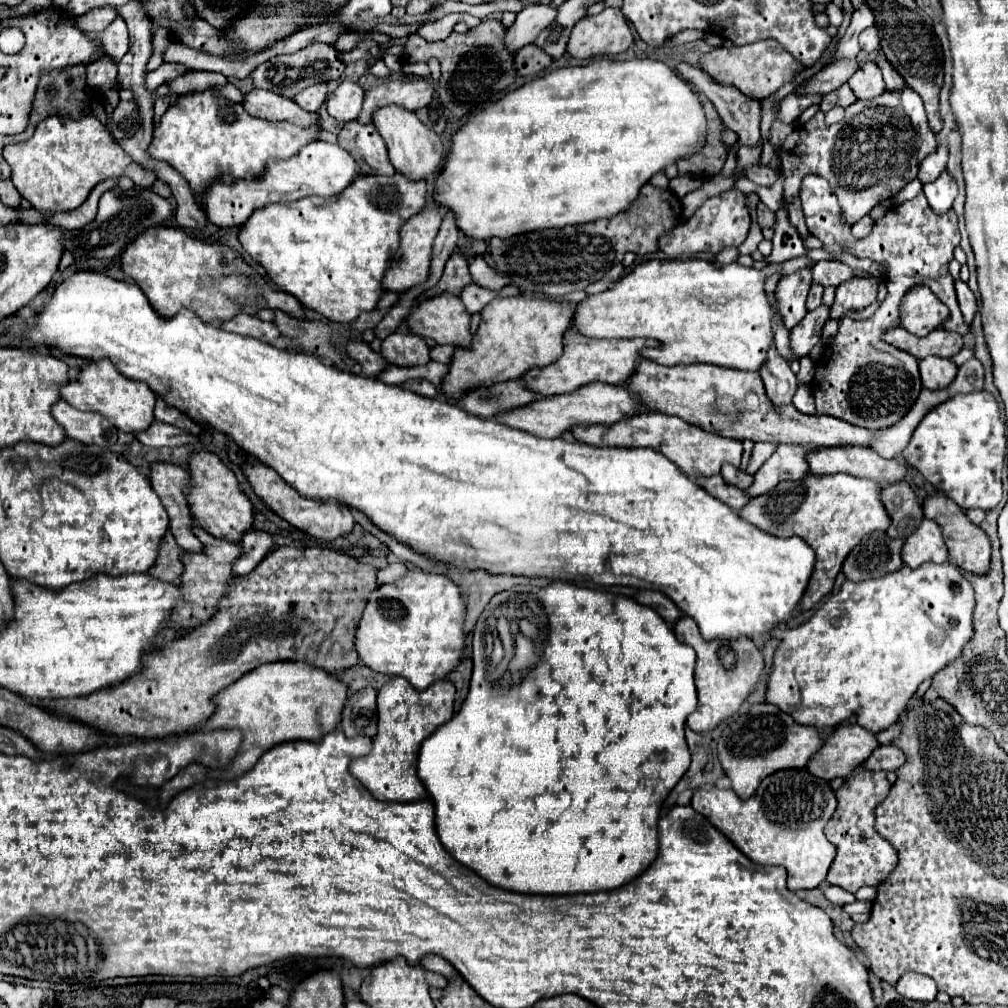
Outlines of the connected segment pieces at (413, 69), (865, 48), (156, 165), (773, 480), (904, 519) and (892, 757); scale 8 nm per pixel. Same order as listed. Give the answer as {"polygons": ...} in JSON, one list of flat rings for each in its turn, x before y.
{"polygons":[[[406,63,402,71,404,71,404,73,412,73,412,75,416,75,416,77,422,77,422,79,430,81,430,69,428,69,426,63,416,63,416,65]],[[868,27,860,33,860,49,862,53,876,53,878,51,878,33,876,33,876,27]],[[152,159,146,169,156,173,156,177,170,187,172,197,178,203,178,209,176,209,178,225,182,225,182,227,204,227,206,225,206,215,204,215,202,207,196,203,196,199,192,197,188,183,172,167,166,167,164,163]],[[778,445,774,455,754,473,754,485,746,493,756,497,774,489,782,479,800,479,808,475,810,467,806,457,818,447,804,445]],[[906,481,892,485,880,483,880,487,882,487,882,501,892,519,892,525,888,527,888,537,890,539,910,537,924,519,922,505,918,503,916,493]],[[888,745,888,747,878,747,868,761,864,763,866,769,884,769,884,771,898,771,906,763,906,755,900,747]]]}

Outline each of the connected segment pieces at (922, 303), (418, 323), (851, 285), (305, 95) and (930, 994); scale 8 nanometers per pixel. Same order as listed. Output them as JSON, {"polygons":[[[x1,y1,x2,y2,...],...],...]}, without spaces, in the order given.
{"polygons":[[[924,285,912,289,900,305,900,325,918,337,942,327,948,317,946,305]],[[440,295,422,301,420,307,408,317,408,327,420,337,434,339,438,345,468,347,472,343,470,333,472,315,456,295]],[[854,277,852,281,846,281,836,287,836,299,830,311,832,319,840,319,848,311,862,311,870,303,876,301,876,289,878,279,876,277]],[[318,83,318,85,312,85,312,87,304,89,304,91,300,91,300,93,294,97,294,101,296,101,304,111,316,113,316,111,322,107,322,103,326,101,326,93,328,93,326,83]],[[906,971,898,979,896,991,902,997,908,997,914,1001,934,1001,938,995,938,987,936,987,934,979,928,975,922,975,922,973,914,973,914,971]]]}

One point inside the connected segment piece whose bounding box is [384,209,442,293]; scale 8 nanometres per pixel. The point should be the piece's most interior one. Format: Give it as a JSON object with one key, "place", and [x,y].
{"place":[411,267]}

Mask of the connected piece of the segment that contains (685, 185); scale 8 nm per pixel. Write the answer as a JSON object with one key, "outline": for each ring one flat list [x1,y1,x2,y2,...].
{"outline":[[678,175,676,179,670,181,670,189,672,189,680,199,682,199,684,195,696,191,700,185,702,185,702,179,698,179,698,177,690,177,690,175,684,175,684,177]]}

